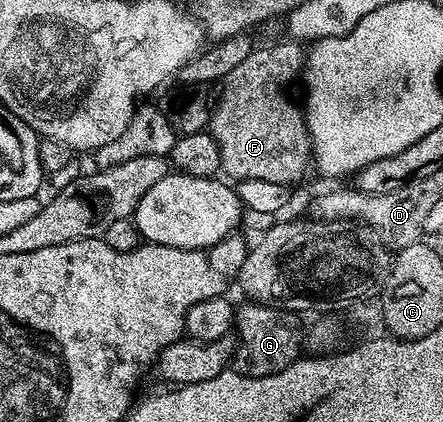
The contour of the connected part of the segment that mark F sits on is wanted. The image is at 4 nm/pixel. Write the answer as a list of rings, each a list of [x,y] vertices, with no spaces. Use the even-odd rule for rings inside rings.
[[[283,39],[277,45],[272,45],[269,49],[260,49],[260,47],[253,48],[250,55],[246,55],[246,59],[242,59],[242,63],[238,63],[238,67],[234,67],[234,71],[230,71],[230,75],[226,75],[223,79],[222,84],[219,86],[220,89],[220,102],[215,102],[214,108],[212,109],[212,119],[210,122],[210,132],[214,140],[218,143],[220,148],[220,167],[221,170],[230,176],[236,177],[237,182],[242,181],[265,181],[266,183],[278,183],[285,187],[291,187],[295,181],[300,181],[304,177],[304,172],[307,171],[308,165],[313,164],[314,158],[312,155],[312,142],[308,136],[308,124],[304,121],[304,111],[299,104],[296,105],[291,101],[290,98],[284,94],[284,89],[280,85],[288,85],[292,80],[301,76],[304,68],[304,58],[306,56],[306,49],[301,42],[295,39]]]

